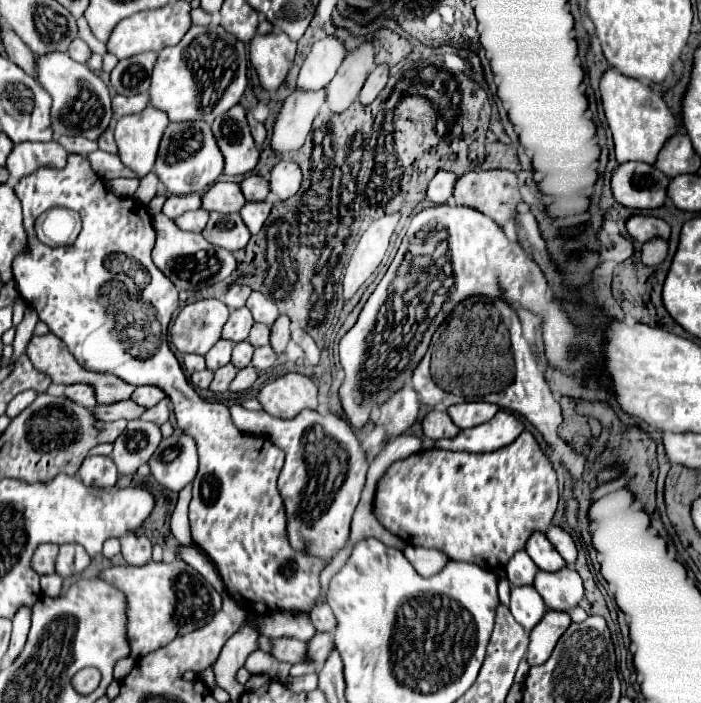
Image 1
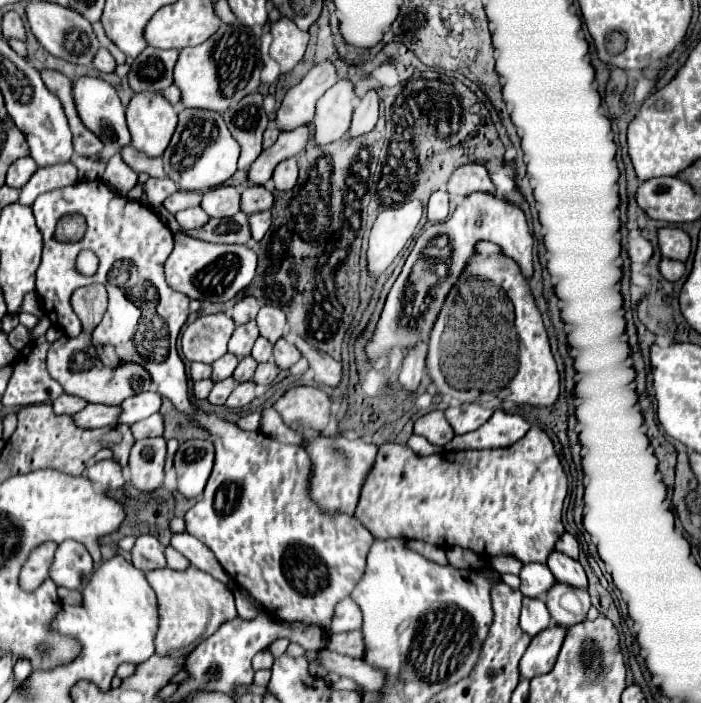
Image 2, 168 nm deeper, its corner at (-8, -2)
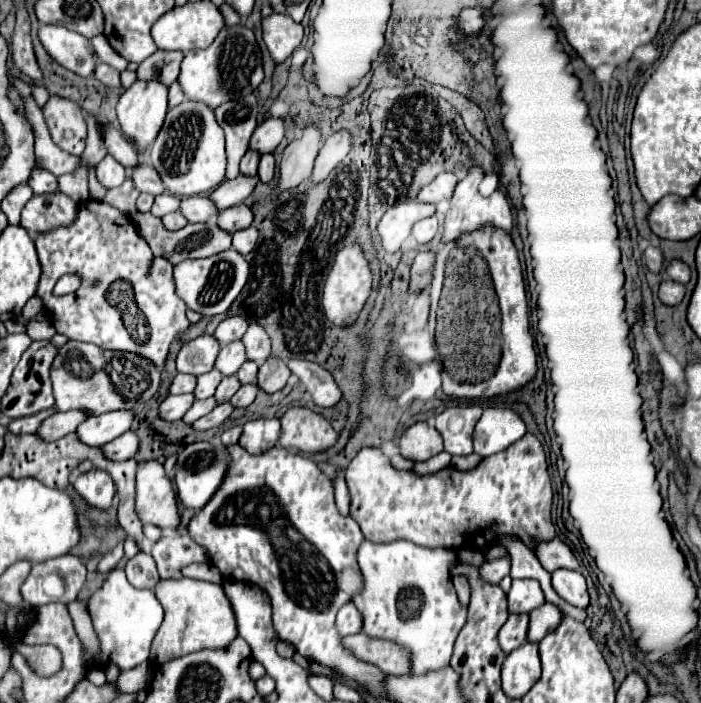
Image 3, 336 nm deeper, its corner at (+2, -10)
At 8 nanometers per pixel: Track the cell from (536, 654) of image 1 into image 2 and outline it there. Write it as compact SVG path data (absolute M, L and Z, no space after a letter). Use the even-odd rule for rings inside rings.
M557 624L545 628L539 636L535 636L519 662L521 678L531 680L539 674L547 674L557 660L559 648L563 644L563 636L565 636L565 628Z

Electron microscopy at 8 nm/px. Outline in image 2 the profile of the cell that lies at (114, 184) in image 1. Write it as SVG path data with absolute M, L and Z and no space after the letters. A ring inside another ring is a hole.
M119 152L107 162L103 182L117 194L125 196L135 184L137 184L137 174L123 162Z

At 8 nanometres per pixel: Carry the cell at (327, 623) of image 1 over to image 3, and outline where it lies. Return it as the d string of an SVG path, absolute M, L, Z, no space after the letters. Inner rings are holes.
M353 602L345 604L345 606L339 610L337 620L335 620L337 632L339 632L341 636L349 636L349 634L357 634L357 632L361 632L361 624L363 624L361 614L357 612L357 608L355 608Z

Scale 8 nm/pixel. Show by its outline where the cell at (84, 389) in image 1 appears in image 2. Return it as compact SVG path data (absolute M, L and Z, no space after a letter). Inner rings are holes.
M61 394L55 402L53 402L53 412L55 414L75 414L79 412L81 408L85 408L85 400L81 398L75 398L75 396L69 396L69 394Z

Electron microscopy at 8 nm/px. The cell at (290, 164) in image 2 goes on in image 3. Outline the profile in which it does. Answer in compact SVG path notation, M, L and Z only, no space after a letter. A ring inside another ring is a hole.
M263 154L261 162L259 162L259 178L261 182L271 182L275 176L275 158L273 154Z

